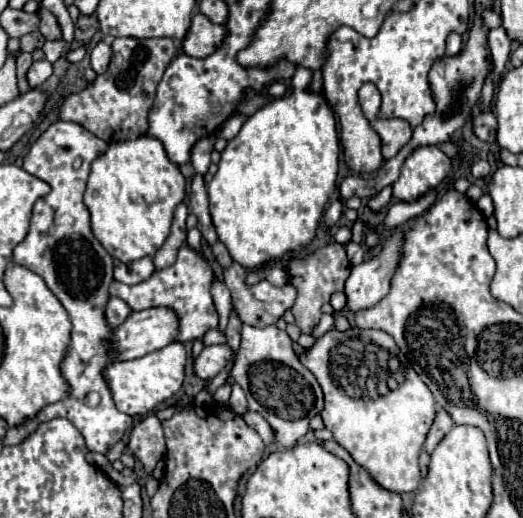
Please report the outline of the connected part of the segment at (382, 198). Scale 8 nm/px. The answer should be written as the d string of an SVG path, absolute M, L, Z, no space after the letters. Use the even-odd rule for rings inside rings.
M388 185L388 187L384 187L380 193L376 193L374 197L368 199L368 207L374 209L374 211L378 211L378 209L382 209L384 205L388 205L390 197L392 197L392 187Z

